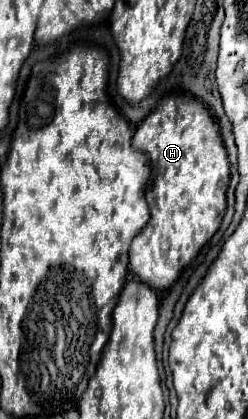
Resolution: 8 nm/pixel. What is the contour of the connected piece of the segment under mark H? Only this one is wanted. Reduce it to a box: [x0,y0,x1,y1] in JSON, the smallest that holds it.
[129,94,229,291]

